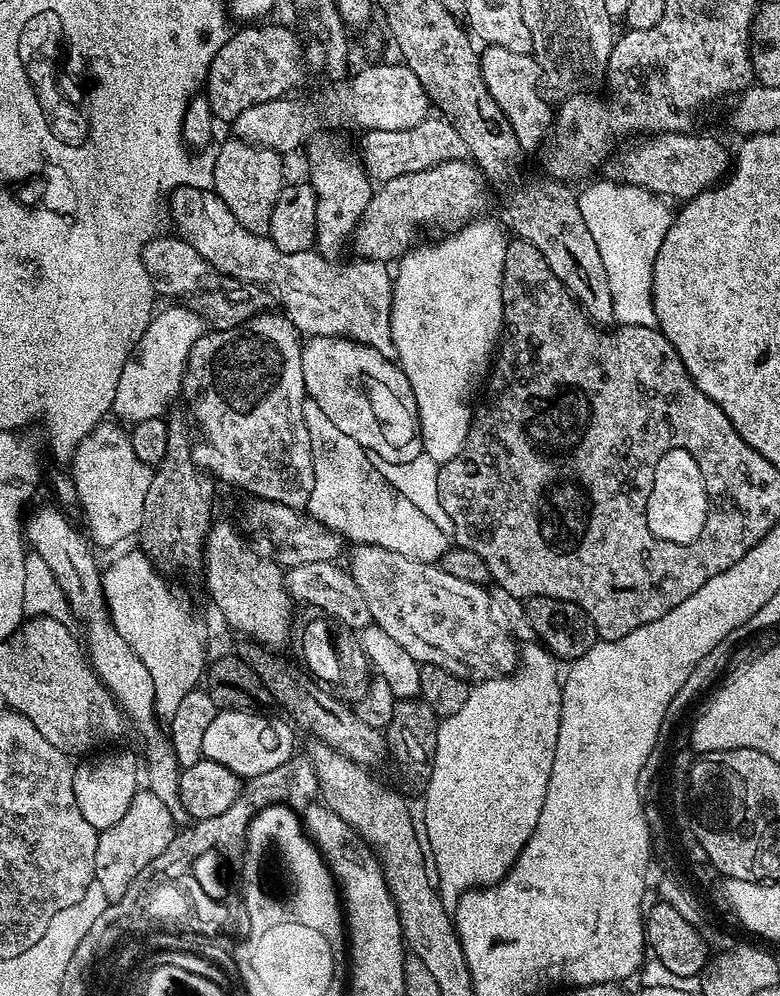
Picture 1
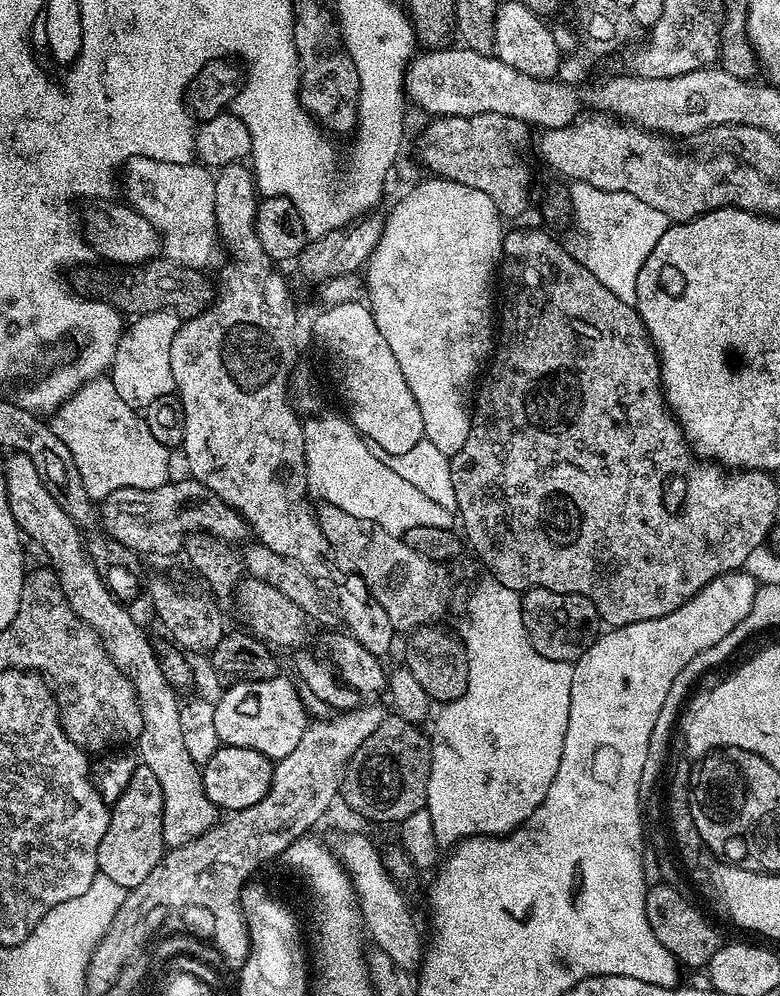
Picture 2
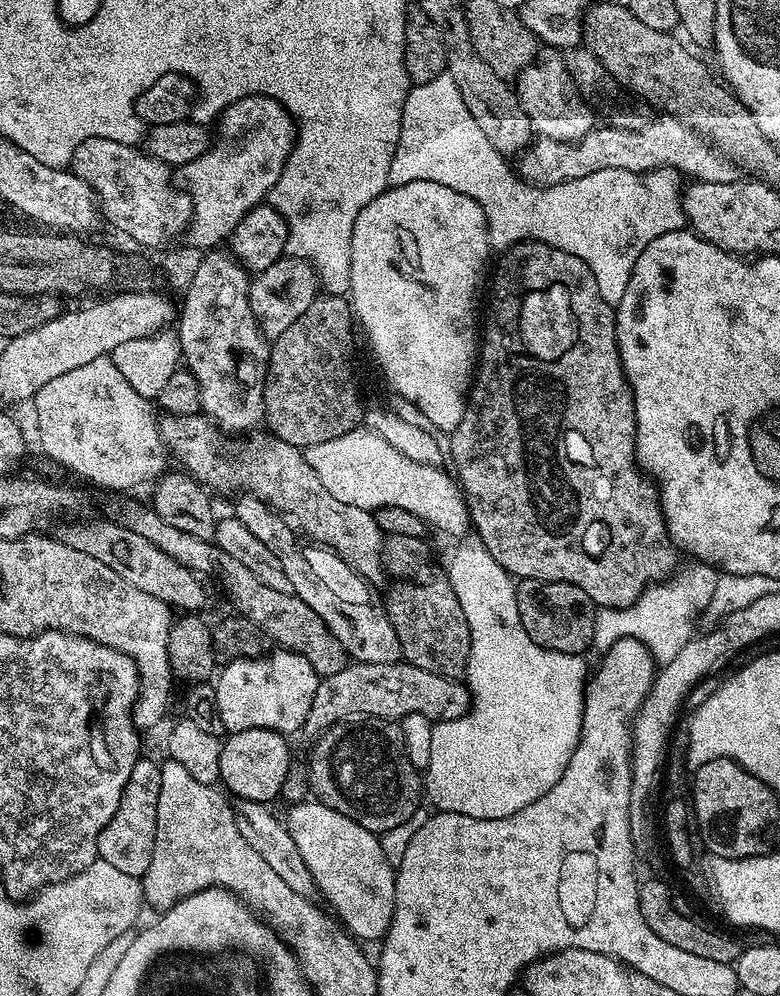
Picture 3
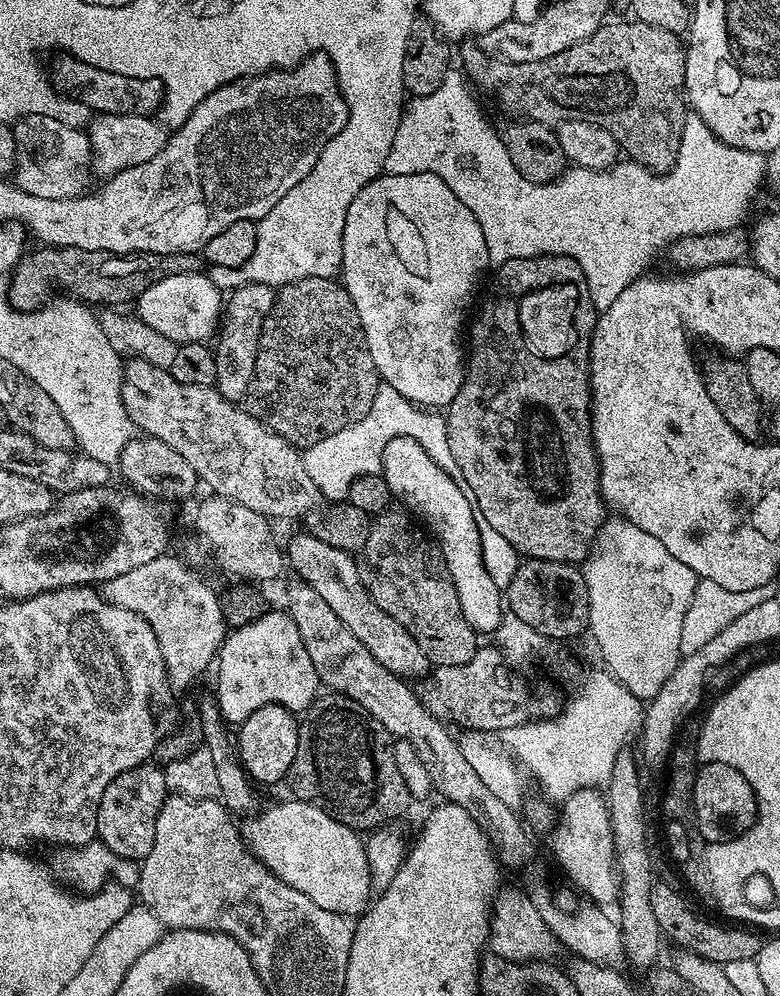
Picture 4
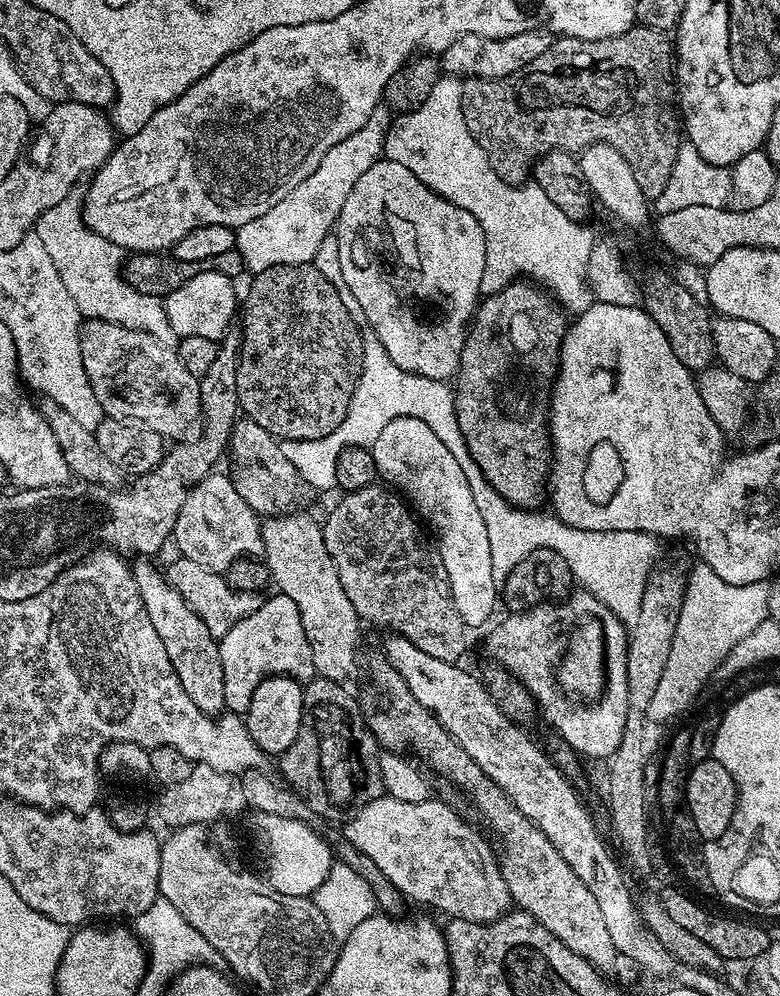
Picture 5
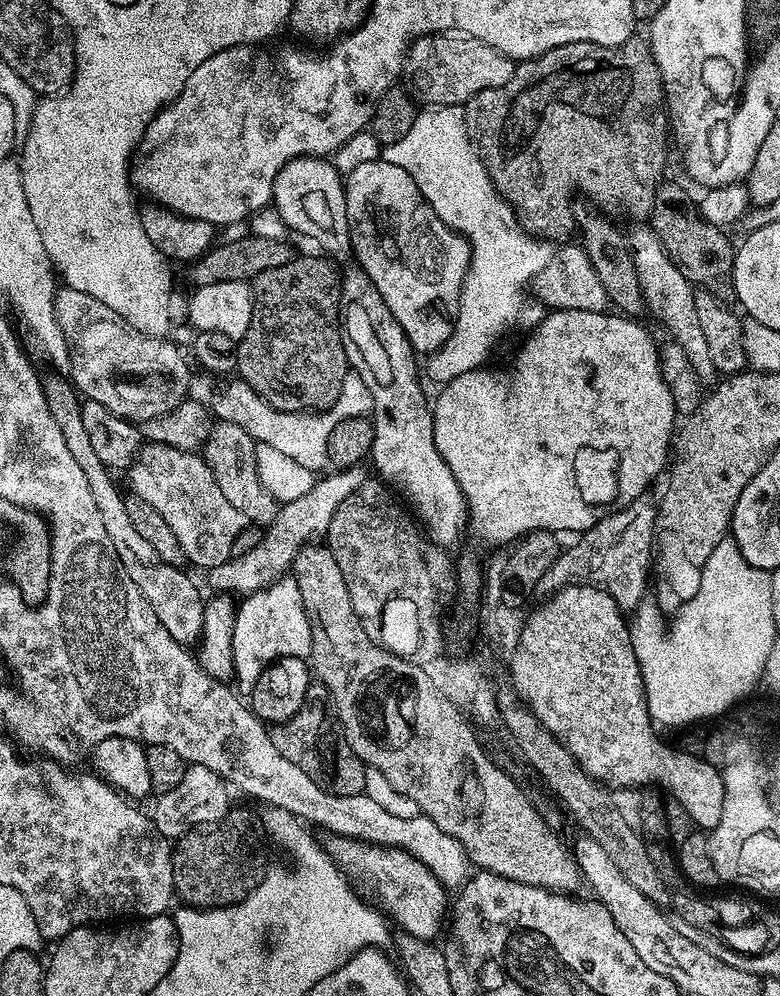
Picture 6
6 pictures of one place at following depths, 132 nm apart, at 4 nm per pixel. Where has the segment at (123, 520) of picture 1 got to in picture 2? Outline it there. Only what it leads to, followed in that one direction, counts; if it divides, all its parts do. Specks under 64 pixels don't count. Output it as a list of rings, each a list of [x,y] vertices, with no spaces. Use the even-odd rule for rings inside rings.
[[[97,376],[79,388],[66,403],[51,413],[50,425],[54,434],[62,440],[69,450],[74,466],[81,474],[86,493],[95,502],[103,502],[114,490],[137,488],[138,490],[154,490],[158,486],[169,483],[168,456],[170,450],[150,434],[143,415],[137,409],[126,406],[122,398],[118,398],[118,390],[114,390],[114,382],[107,376]]]

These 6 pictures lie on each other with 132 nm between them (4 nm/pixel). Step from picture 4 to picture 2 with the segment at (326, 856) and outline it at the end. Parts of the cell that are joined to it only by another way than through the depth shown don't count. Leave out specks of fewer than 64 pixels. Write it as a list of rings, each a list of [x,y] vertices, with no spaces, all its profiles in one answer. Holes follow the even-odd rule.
[[[348,832],[337,844],[334,844],[336,857],[352,878],[356,887],[356,896],[360,900],[360,910],[367,932],[377,949],[390,956],[402,970],[409,974],[419,969],[426,951],[425,941],[420,941],[420,928],[408,909],[408,902],[400,893],[401,888],[386,870],[381,851],[375,848],[360,832]]]

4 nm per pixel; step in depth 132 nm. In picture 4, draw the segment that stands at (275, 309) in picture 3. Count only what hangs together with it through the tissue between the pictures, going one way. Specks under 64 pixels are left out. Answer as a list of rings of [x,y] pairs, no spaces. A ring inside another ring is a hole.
[[[243,284],[240,288],[231,289],[229,298],[222,308],[222,319],[218,325],[218,339],[214,344],[216,353],[216,382],[215,389],[222,398],[233,402],[240,402],[248,395],[252,388],[252,379],[254,378],[254,366],[258,358],[258,342],[262,334],[262,326],[270,314],[270,310],[276,301],[276,292],[273,285],[270,284]]]

